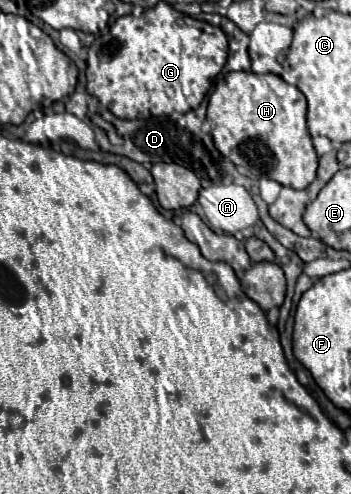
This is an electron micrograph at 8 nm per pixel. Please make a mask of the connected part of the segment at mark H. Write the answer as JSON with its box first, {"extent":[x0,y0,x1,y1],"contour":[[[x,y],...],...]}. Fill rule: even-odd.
{"extent":[206,71,318,189],"contour":[[[252,71],[228,73],[222,81],[216,83],[216,89],[210,95],[206,119],[212,127],[210,133],[216,149],[224,157],[228,157],[236,167],[244,167],[250,177],[258,177],[258,179],[268,177],[292,189],[304,189],[316,179],[318,155],[314,151],[312,137],[306,127],[306,99],[296,87],[288,85],[282,77],[272,73],[260,77]]]}

